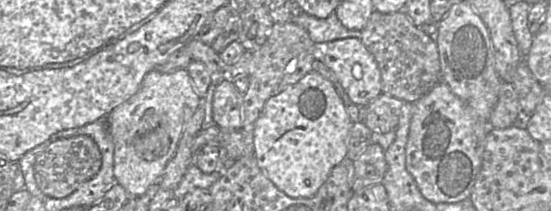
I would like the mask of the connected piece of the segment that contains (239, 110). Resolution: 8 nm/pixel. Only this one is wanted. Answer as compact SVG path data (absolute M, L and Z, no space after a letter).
M225 78L213 92L212 116L221 130L237 130L242 127L244 95L238 91L232 79Z

